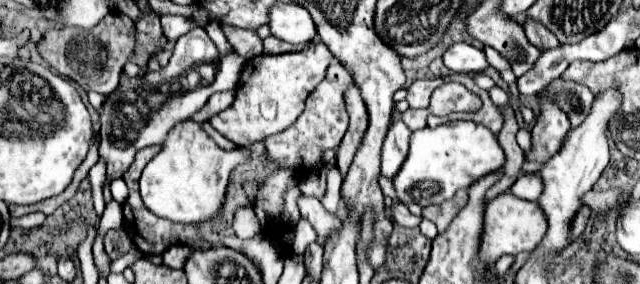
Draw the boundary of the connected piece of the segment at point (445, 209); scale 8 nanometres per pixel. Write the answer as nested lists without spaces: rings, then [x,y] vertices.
[[[459,190],[451,200],[443,202],[443,204],[437,204],[437,206],[425,206],[421,216],[431,220],[439,232],[445,232],[449,222],[459,214],[459,210],[465,208],[465,204],[469,202],[469,196],[465,190]]]

